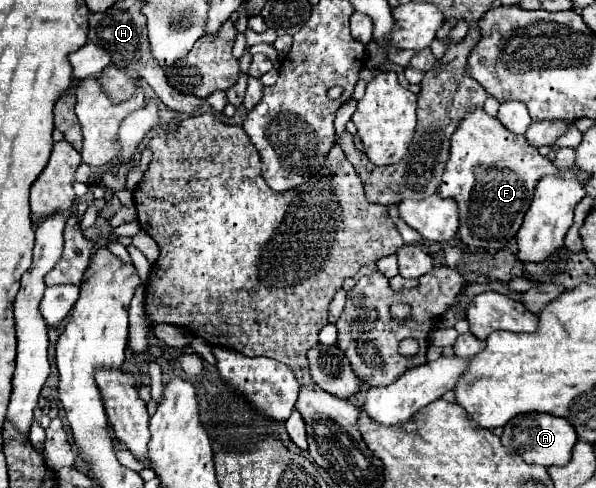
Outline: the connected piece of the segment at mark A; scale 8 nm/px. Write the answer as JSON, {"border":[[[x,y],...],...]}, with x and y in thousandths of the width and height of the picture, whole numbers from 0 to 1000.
{"border":[[[883,846],[872,855],[862,855],[846,871],[842,887],[842,912],[859,924],[862,932],[872,932],[883,949],[909,953],[909,957],[926,957],[926,953],[950,953],[960,932],[960,916],[970,904],[966,883],[953,863],[943,855],[926,855],[916,846]]]}

